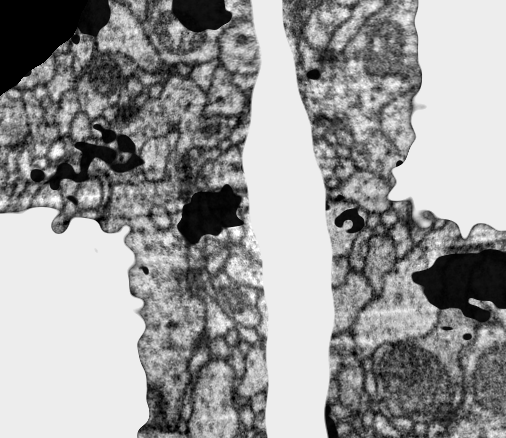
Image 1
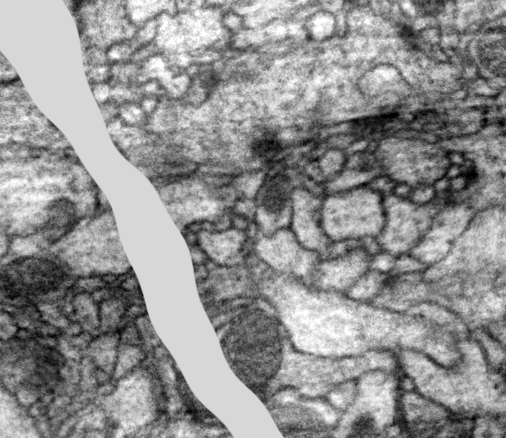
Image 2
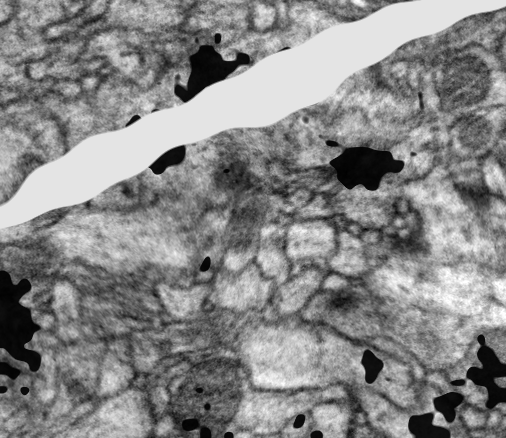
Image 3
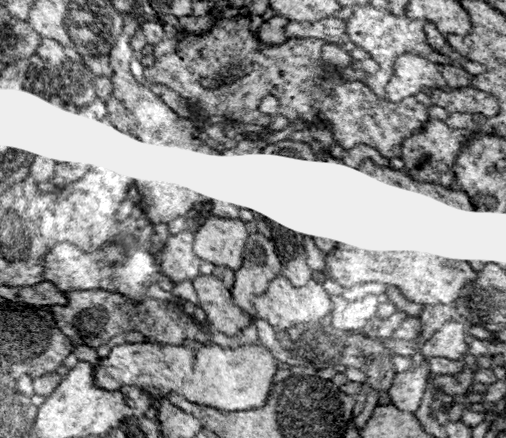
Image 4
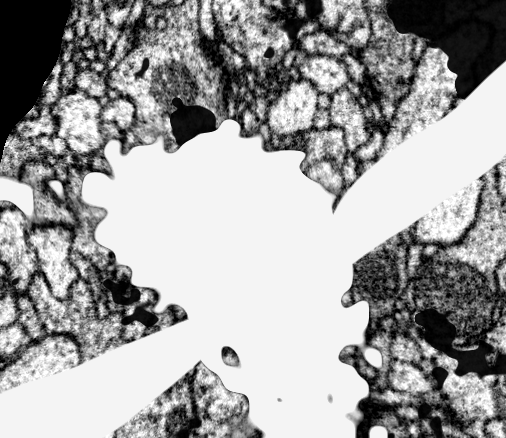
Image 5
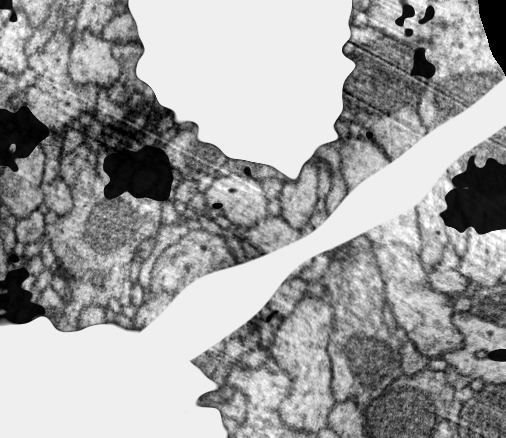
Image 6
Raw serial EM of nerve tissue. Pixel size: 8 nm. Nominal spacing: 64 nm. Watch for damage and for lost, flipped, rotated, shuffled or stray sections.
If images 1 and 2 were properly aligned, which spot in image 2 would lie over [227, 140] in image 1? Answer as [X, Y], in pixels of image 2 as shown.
[437, 139]

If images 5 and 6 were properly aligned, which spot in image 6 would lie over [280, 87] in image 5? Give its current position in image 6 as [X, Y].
[225, 217]

